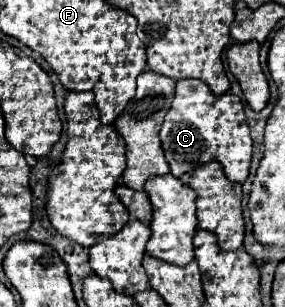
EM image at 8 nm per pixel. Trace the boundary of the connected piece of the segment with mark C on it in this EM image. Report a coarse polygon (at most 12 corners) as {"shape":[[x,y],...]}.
{"shape":[[181,80],[161,126],[173,176],[217,160],[249,176],[243,102]]}

